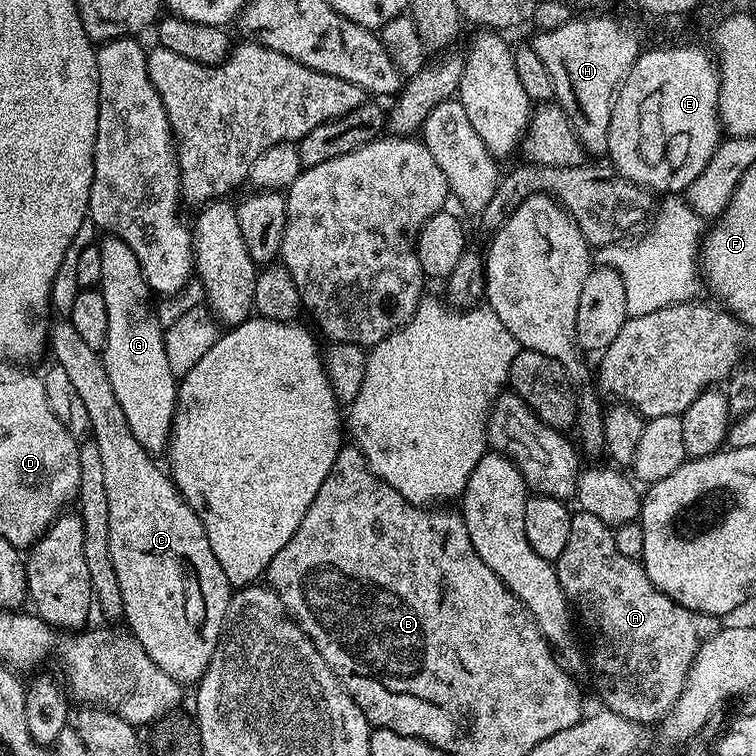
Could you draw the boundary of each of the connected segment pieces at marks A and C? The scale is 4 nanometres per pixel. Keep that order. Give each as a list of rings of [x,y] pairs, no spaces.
[[[577,511],[570,522],[570,538],[566,541],[566,547],[562,550],[562,554],[554,561],[558,582],[564,591],[565,598],[574,609],[575,615],[578,617],[579,623],[584,623],[588,627],[588,632],[592,635],[592,672],[596,675],[596,688],[600,691],[600,700],[605,709],[613,711],[614,714],[620,714],[623,718],[632,719],[642,724],[653,725],[664,719],[664,715],[674,706],[674,702],[678,702],[678,698],[682,694],[682,690],[688,684],[688,675],[690,674],[690,666],[694,662],[694,658],[698,654],[698,650],[702,646],[704,640],[709,640],[712,633],[717,631],[718,620],[715,616],[703,616],[701,612],[690,610],[686,606],[682,606],[678,602],[674,602],[666,594],[662,594],[654,586],[654,582],[650,582],[650,578],[646,574],[643,563],[639,559],[632,559],[622,554],[615,545],[613,529],[600,521],[594,514],[584,511]]]
[[[60,318],[56,324],[51,325],[48,333],[47,343],[52,348],[51,359],[62,366],[62,370],[66,370],[66,374],[70,377],[74,387],[78,390],[78,395],[82,398],[82,403],[86,405],[86,414],[90,414],[90,439],[98,442],[98,451],[102,457],[102,470],[104,471],[106,481],[106,502],[110,506],[110,538],[108,545],[110,546],[110,558],[114,562],[114,574],[118,578],[118,586],[122,590],[122,602],[124,603],[123,619],[128,620],[127,627],[130,629],[136,641],[139,642],[146,654],[150,654],[150,658],[156,663],[157,668],[166,670],[166,674],[170,674],[176,680],[181,682],[199,681],[203,676],[204,671],[210,666],[210,658],[214,654],[214,650],[218,646],[218,638],[220,631],[224,625],[226,618],[226,606],[230,602],[233,589],[228,583],[226,574],[222,570],[222,566],[218,566],[218,558],[214,558],[214,550],[210,550],[210,538],[206,538],[206,530],[202,526],[202,522],[198,518],[196,511],[184,501],[184,496],[176,489],[176,483],[172,481],[171,475],[163,467],[156,465],[157,457],[153,453],[148,452],[142,446],[142,442],[138,442],[138,438],[134,438],[134,434],[130,430],[130,422],[126,422],[126,414],[122,414],[122,406],[118,406],[118,399],[115,398],[114,387],[110,384],[106,374],[106,366],[101,360],[101,353],[97,349],[87,345],[82,337],[78,334],[78,330],[74,330],[71,319]]]

